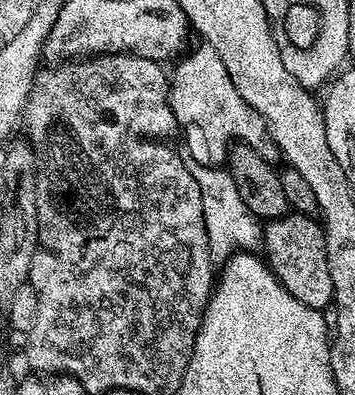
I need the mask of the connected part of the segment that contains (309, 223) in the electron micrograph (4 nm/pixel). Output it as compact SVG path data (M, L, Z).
M290 211L277 220L270 220L263 228L263 248L267 263L277 275L277 281L303 306L322 310L334 303L331 270L327 266L325 229L312 215Z

